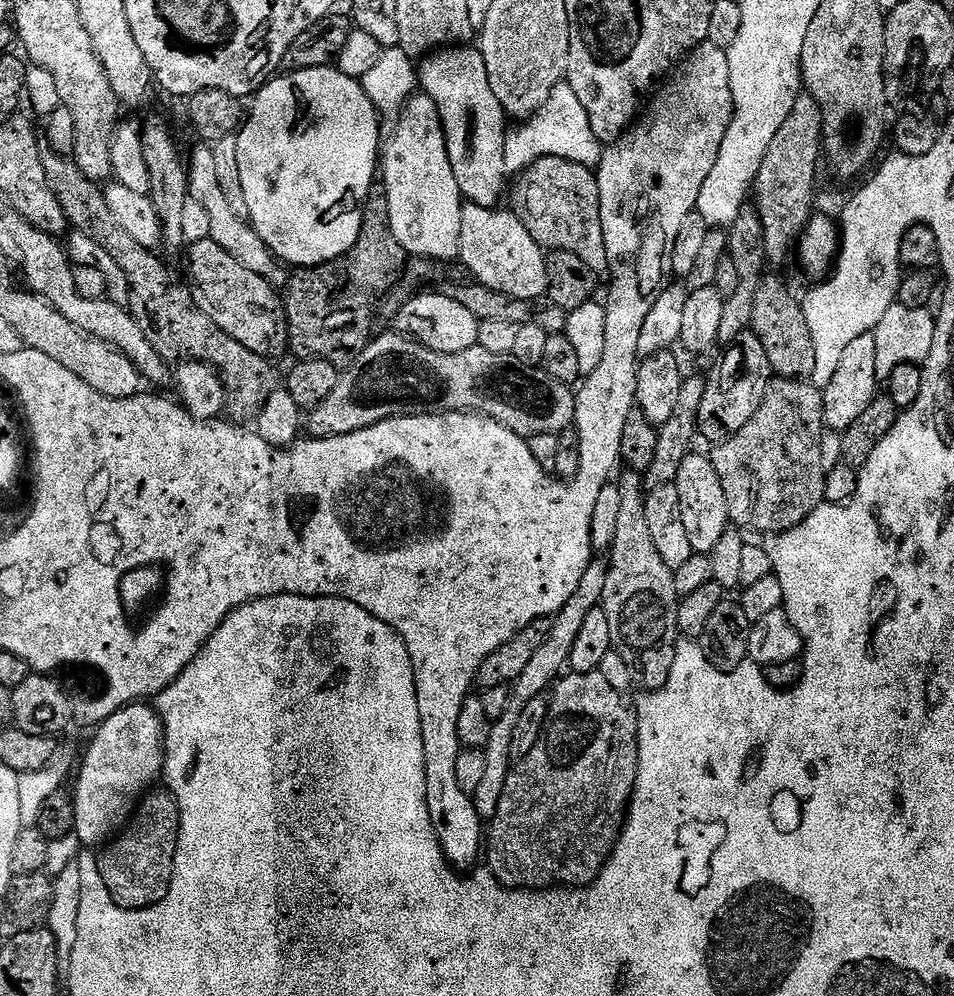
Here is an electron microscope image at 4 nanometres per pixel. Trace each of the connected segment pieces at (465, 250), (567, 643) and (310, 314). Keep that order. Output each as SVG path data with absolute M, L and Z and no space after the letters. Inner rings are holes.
M465 203L462 210L460 230L459 263L468 267L468 272L477 284L485 284L490 290L510 294L510 298L539 300L548 291L546 286L546 252L522 226L516 213L511 210L500 212L499 207L483 208Z
M600 558L593 559L591 566L586 570L586 574L582 574L582 582L578 582L578 590L574 590L574 594L570 594L566 606L562 606L562 610L556 612L552 620L550 634L546 634L546 642L542 642L542 646L538 646L534 659L526 665L526 670L522 670L522 674L518 674L518 678L510 685L511 692L509 701L506 702L506 708L502 712L502 716L494 721L490 730L490 738L482 749L486 758L486 770L483 771L483 777L478 787L470 794L481 821L491 821L492 816L498 810L498 798L502 798L502 786L506 786L508 769L514 763L512 759L512 738L514 726L518 722L522 710L526 710L526 706L530 702L534 702L534 698L544 696L555 685L561 673L568 668L570 650L574 648L574 641L578 638L578 630L582 630L586 614L590 614L590 610L601 607L606 590L607 573L607 563Z
M373 183L364 201L364 217L358 234L358 242L346 250L338 258L325 264L300 266L288 280L288 296L284 300L284 311L288 313L288 346L291 355L301 361L310 359L325 359L343 370L352 364L362 354L362 350L373 339L374 317L378 311L380 299L396 284L396 279L401 279L406 268L406 253L404 247L394 238L394 230L390 226L388 217L388 195L383 183Z

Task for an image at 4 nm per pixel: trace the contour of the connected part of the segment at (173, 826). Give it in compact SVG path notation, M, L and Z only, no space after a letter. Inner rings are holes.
M149 791L145 795L144 799L137 804L135 812L129 816L127 824L119 835L107 846L101 847L96 856L102 882L106 882L106 890L112 895L112 901L123 908L149 908L168 893L168 883L172 877L174 854L180 833L180 811L171 792L156 791Z

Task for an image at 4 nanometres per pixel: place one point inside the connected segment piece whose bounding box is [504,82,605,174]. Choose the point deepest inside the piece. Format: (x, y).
(560, 128)

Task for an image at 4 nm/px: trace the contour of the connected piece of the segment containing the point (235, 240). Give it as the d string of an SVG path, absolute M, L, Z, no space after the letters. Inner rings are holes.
M197 143L197 148L192 153L187 153L186 167L188 169L188 194L193 205L196 204L204 211L204 220L208 223L207 239L218 242L230 258L238 258L246 270L250 270L255 276L272 278L278 267L278 261L273 256L272 251L262 242L262 238L251 223L243 215L236 213L230 207L230 202L226 202L226 194L222 191L222 186L218 186L218 174L214 163L214 154L207 143Z

